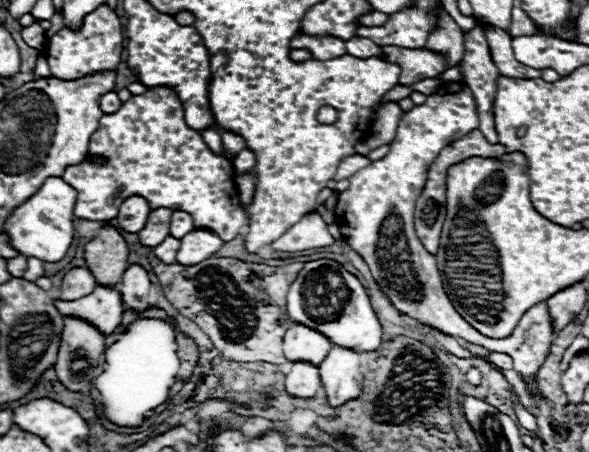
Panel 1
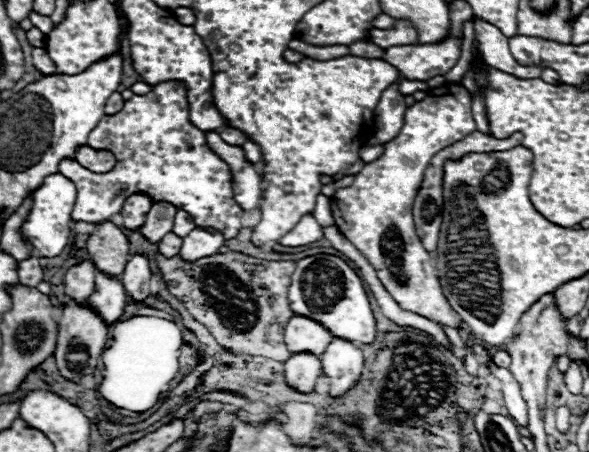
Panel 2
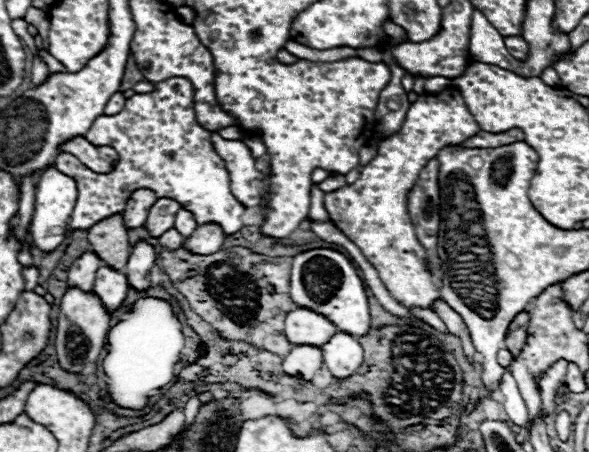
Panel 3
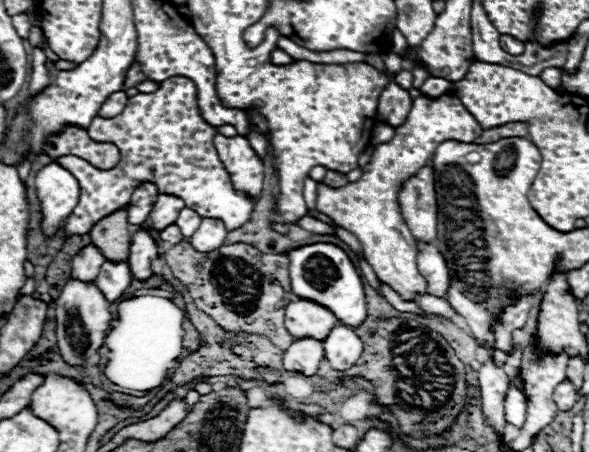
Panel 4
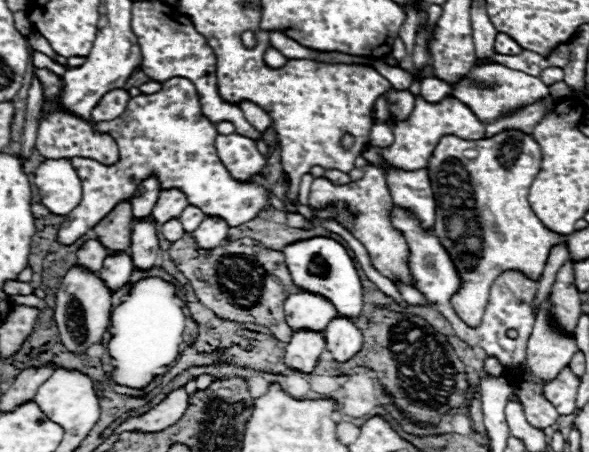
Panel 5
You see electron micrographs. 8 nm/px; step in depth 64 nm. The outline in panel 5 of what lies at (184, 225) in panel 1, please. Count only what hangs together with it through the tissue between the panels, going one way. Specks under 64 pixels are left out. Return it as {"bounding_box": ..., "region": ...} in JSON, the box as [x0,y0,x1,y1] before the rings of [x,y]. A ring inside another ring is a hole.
{"bounding_box":[180,204,206,232],"region":[[[188,204],[184,208],[184,212],[180,214],[180,222],[182,222],[182,226],[184,226],[186,232],[194,232],[204,218],[206,218],[206,214],[202,210],[198,210],[196,206],[192,206],[192,204]]]}

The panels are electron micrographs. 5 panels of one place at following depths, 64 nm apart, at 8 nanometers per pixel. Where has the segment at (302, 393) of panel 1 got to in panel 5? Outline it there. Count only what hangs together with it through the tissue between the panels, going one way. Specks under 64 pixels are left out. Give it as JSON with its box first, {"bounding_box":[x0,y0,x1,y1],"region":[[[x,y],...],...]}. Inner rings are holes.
{"bounding_box":[284,330,326,374],"region":[[[296,330],[292,334],[292,340],[286,346],[284,362],[286,362],[286,366],[308,374],[314,370],[324,348],[326,348],[326,340],[320,332]]]}

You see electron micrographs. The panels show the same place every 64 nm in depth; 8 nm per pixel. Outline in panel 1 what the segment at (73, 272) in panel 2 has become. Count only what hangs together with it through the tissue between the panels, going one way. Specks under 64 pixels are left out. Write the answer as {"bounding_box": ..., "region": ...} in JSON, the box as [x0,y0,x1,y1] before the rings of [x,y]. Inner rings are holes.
{"bounding_box":[54,266,96,302],"region":[[[78,266],[78,268],[72,268],[64,276],[62,288],[54,296],[60,300],[72,302],[76,298],[84,298],[84,294],[92,294],[94,288],[96,288],[96,280],[94,280],[92,272],[88,270],[88,266]]]}

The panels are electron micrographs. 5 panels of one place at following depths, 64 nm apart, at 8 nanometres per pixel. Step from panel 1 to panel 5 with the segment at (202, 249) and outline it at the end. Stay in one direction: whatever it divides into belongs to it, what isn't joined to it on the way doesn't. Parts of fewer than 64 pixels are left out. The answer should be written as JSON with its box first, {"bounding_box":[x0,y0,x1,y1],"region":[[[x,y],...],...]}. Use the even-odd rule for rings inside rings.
{"bounding_box":[192,216,228,250],"region":[[[206,216],[204,222],[192,232],[198,248],[204,248],[204,250],[210,250],[210,248],[216,248],[220,244],[224,244],[224,240],[228,238],[228,224],[224,224],[224,218],[212,218],[212,216]]]}

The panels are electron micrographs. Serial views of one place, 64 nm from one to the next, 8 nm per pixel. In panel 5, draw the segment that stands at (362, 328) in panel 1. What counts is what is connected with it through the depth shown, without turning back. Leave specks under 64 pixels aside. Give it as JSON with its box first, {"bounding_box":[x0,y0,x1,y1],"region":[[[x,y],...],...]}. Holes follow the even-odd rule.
{"bounding_box":[282,236,362,318],"region":[[[316,236],[316,238],[292,242],[292,244],[284,246],[282,252],[286,256],[286,266],[288,266],[296,286],[300,286],[302,290],[308,290],[308,292],[324,294],[336,306],[336,310],[348,318],[356,318],[360,314],[360,310],[362,310],[360,276],[354,266],[354,260],[350,258],[348,250],[340,242],[336,242],[332,238]]]}

